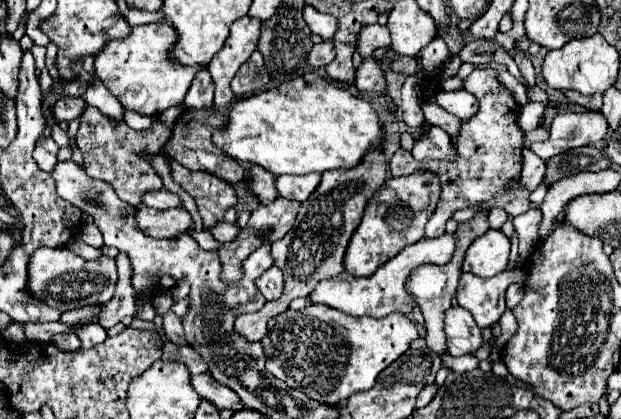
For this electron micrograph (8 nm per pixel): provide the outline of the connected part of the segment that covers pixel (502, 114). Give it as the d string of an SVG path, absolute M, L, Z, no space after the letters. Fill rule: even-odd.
M475 67L473 73L463 81L463 89L477 97L479 111L465 119L459 135L451 139L451 145L457 151L455 161L415 161L411 151L405 151L403 147L399 147L389 161L393 177L409 175L415 169L431 169L441 179L441 201L425 227L425 237L443 235L445 223L455 211L493 199L497 193L505 191L513 179L517 181L521 173L523 133L517 127L517 115L521 107L515 103L511 91L499 81L499 71L491 67Z

